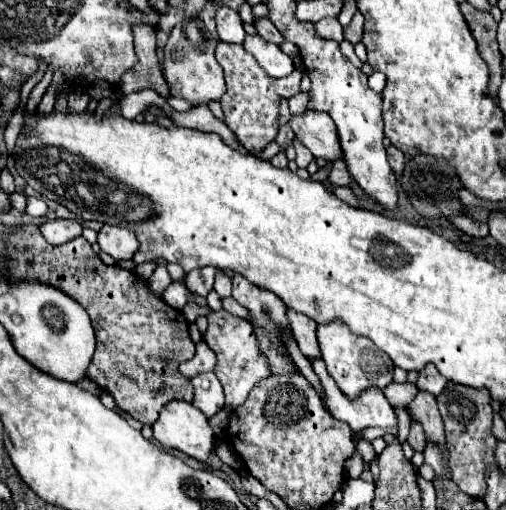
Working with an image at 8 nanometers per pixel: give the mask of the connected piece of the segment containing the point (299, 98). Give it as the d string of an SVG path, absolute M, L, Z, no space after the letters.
M299 92L295 94L293 98L289 98L289 108L291 108L291 114L299 114L307 108L309 104L309 92Z

